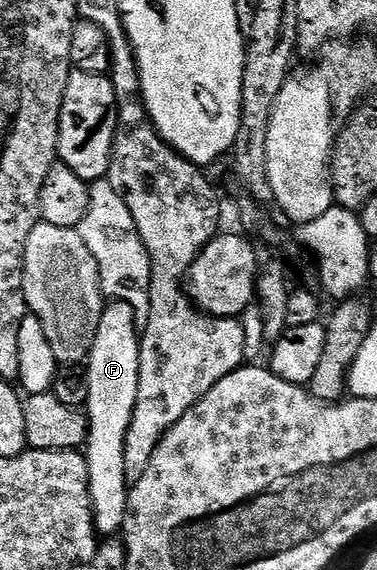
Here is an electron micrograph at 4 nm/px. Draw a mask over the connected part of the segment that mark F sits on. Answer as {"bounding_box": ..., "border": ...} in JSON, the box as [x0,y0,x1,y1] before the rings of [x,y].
{"bounding_box":[83,300,141,538],"border":[[[109,300],[99,318],[95,346],[91,346],[87,361],[89,438],[83,449],[88,466],[88,492],[91,494],[93,520],[98,535],[105,538],[118,535],[125,524],[130,487],[124,469],[124,447],[139,394],[140,361],[141,337],[131,306],[122,300]]]}

